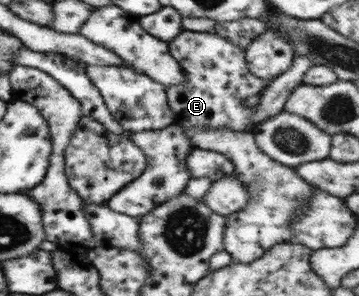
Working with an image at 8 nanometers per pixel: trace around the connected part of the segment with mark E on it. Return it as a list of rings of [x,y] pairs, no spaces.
[[[183,30],[174,40],[168,43],[170,54],[178,61],[182,67],[182,72],[186,75],[186,82],[181,86],[168,86],[167,97],[170,108],[174,111],[176,122],[180,126],[186,127],[230,127],[237,131],[253,130],[252,114],[254,107],[244,105],[244,100],[261,94],[269,85],[269,81],[256,77],[250,69],[245,59],[245,49],[234,44],[232,41],[218,36],[214,33],[194,32]]]

